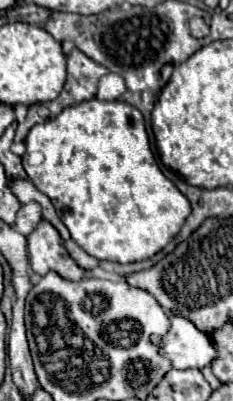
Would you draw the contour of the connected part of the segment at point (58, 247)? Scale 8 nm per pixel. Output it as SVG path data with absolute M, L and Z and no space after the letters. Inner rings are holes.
M40 220L28 234L28 262L38 276L58 272L68 280L84 278L84 270L68 256L58 230L46 220Z

